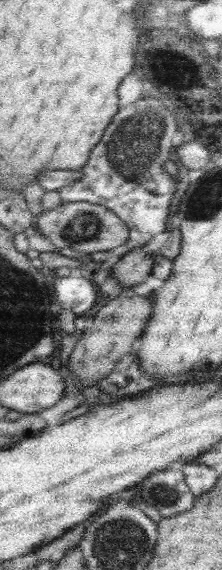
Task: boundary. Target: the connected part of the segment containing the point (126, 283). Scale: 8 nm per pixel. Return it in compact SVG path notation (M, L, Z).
M145 247L132 249L112 267L112 278L118 280L123 289L132 289L141 285L154 266L154 256Z

